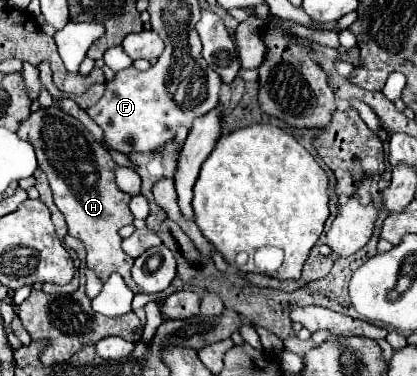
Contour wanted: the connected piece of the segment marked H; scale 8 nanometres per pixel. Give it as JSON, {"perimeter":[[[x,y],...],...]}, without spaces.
{"perimeter":[[[55,105],[33,111],[25,121],[19,123],[17,135],[35,147],[39,167],[49,179],[55,205],[65,215],[69,235],[79,237],[85,243],[87,267],[93,269],[101,281],[117,271],[119,275],[123,275],[125,283],[135,293],[139,293],[131,275],[134,259],[123,253],[123,239],[119,235],[119,229],[127,223],[133,223],[135,219],[129,211],[131,195],[123,193],[117,187],[117,163],[111,159],[111,153],[105,149],[105,145],[95,141],[95,137],[75,117],[63,113]]]}

